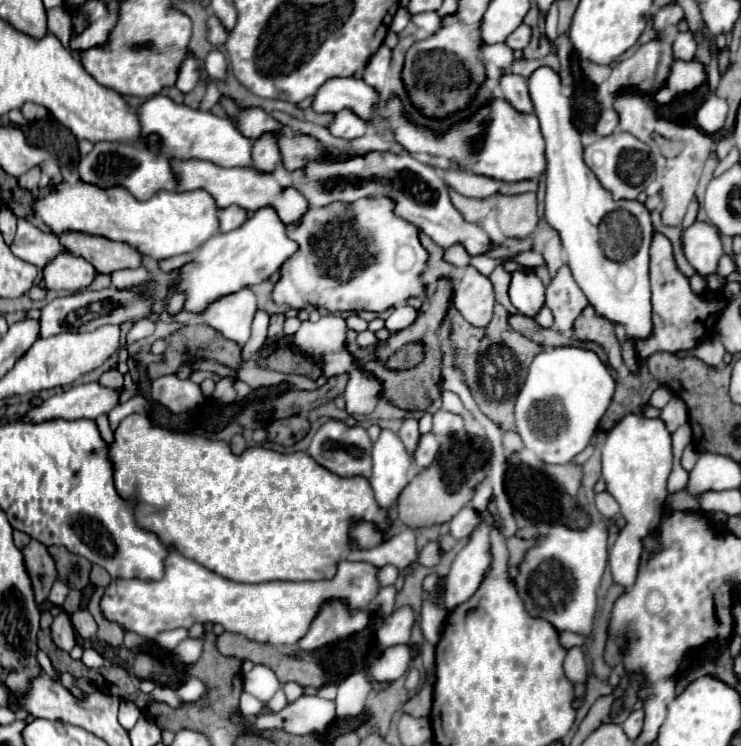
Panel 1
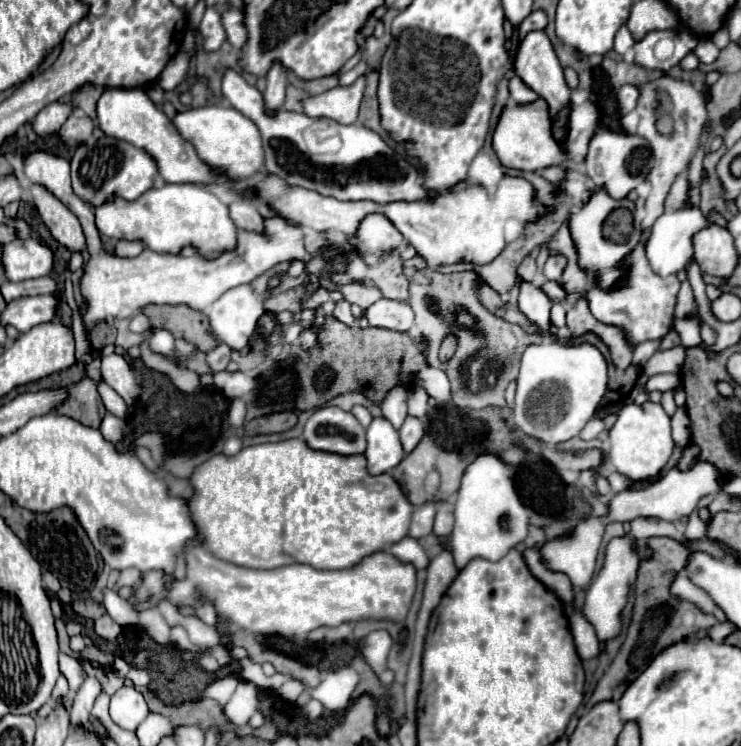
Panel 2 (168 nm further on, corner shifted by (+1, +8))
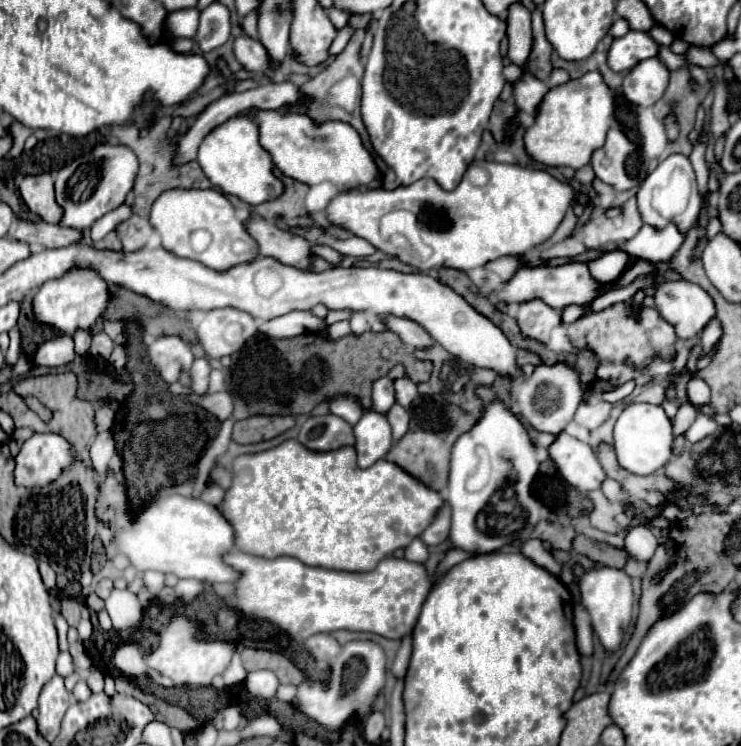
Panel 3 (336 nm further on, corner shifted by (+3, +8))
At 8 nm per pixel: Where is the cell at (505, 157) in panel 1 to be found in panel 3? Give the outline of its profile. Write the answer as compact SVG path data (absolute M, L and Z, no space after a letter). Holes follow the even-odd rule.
M588 72L578 80L548 90L534 114L534 124L524 132L524 148L532 160L544 166L570 166L580 170L590 162L590 154L604 144L612 118L612 90L604 84L600 72Z

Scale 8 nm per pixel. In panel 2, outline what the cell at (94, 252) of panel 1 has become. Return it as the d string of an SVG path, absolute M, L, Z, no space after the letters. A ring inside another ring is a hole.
M32 186L32 204L44 226L62 246L66 246L70 252L86 250L86 238L78 218L46 186Z

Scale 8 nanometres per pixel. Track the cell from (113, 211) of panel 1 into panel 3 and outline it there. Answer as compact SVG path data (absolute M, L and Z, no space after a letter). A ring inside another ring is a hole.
M182 188L166 190L152 204L150 224L160 234L164 250L168 250L168 252L172 252L174 256L180 256L180 258L198 260L204 266L214 268L214 270L228 270L234 264L254 260L256 254L258 254L258 246L250 238L250 234L244 230L242 220L236 216L236 210L234 210L232 202L218 190L194 190L194 188L192 190L182 190Z

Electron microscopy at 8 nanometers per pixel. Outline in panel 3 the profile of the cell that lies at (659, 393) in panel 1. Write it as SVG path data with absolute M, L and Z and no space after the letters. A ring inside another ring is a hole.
M668 280L654 294L656 310L676 328L680 340L696 336L714 316L716 304L698 284L686 280Z

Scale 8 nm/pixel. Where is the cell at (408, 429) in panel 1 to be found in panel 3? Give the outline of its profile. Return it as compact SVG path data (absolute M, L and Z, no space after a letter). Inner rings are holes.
M384 376L374 382L372 388L372 408L380 414L388 414L388 408L396 404L396 390L394 390L394 380Z

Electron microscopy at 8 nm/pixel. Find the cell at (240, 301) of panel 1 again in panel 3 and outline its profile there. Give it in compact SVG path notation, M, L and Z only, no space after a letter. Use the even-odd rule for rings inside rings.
M236 308L208 310L196 324L196 334L208 358L222 358L238 352L256 334L256 320Z

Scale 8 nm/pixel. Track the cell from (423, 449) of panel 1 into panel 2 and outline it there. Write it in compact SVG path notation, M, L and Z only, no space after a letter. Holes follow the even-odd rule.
M406 416L404 424L400 426L400 440L404 446L404 452L412 452L418 444L418 440L422 440L422 422L418 418Z

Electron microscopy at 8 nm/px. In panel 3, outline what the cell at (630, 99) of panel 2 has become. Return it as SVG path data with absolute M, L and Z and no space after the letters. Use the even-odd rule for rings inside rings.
M648 58L636 64L622 84L622 94L634 106L652 106L668 86L668 68L658 58Z

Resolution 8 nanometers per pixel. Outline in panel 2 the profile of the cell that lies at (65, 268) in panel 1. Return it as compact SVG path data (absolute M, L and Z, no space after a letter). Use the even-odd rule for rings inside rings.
M16 238L10 244L2 244L2 268L4 278L12 282L50 276L54 256L50 248L40 244L36 238Z

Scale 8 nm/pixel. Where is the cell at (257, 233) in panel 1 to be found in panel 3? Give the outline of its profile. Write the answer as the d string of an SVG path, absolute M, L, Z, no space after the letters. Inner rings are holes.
M72 268L64 276L56 280L48 280L42 284L38 294L34 296L34 314L38 322L50 324L64 334L74 334L76 328L92 328L100 316L108 310L114 292L110 284L98 274L88 268Z

